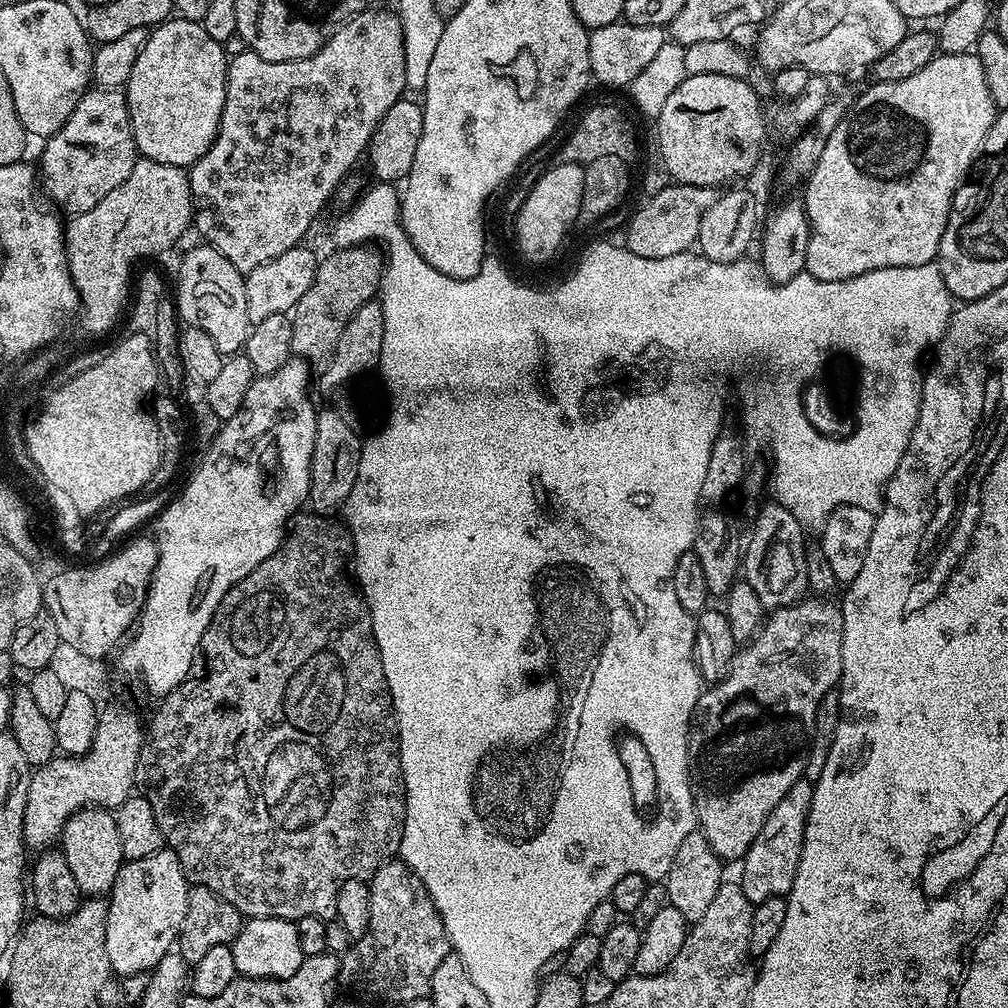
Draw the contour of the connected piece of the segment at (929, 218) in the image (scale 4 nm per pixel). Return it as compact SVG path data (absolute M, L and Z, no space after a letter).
M971 51L949 56L938 54L925 68L918 70L918 74L910 74L910 78L882 80L873 85L873 88L868 88L865 92L861 91L857 95L851 110L835 127L834 134L827 139L826 146L823 147L822 158L818 159L818 164L814 166L813 172L806 177L808 189L804 192L802 203L808 215L810 246L806 246L804 271L814 278L826 282L838 282L839 280L849 280L855 276L865 276L870 270L909 268L910 266L933 263L940 254L942 234L946 230L954 194L959 190L961 184L969 179L984 147L986 134L990 134L992 124L998 115L990 86L986 86L986 74L982 62Z

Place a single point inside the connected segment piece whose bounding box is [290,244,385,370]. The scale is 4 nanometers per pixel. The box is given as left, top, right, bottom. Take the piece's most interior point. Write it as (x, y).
(349, 277)

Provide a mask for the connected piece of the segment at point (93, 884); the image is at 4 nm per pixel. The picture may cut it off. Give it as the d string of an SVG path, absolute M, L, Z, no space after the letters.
M89 806L74 813L64 824L62 851L74 882L78 882L78 890L88 898L100 898L111 892L114 878L118 878L118 870L125 863L116 818L107 808Z

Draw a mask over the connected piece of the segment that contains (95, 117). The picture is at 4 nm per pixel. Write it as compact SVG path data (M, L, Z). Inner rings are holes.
M93 87L80 97L78 106L74 106L70 118L66 118L64 125L54 135L47 137L43 144L44 153L40 156L38 172L42 177L43 191L44 188L48 191L49 198L54 203L61 204L68 214L85 212L98 206L98 202L102 202L102 198L106 198L110 190L122 186L122 182L130 178L130 170L134 170L138 159L134 134L130 126L127 95L115 88Z

